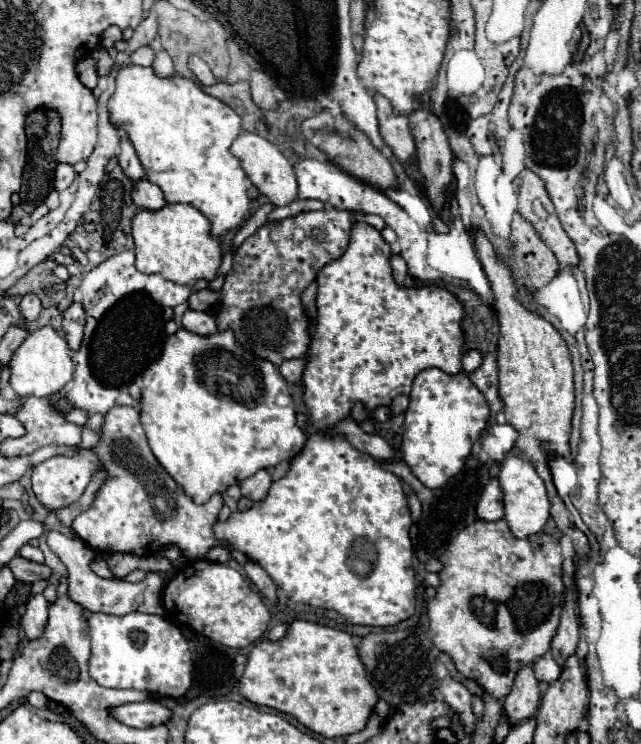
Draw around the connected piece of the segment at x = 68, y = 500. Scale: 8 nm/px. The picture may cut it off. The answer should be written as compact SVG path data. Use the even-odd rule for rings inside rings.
M79 448L79 454L75 456L53 456L41 464L37 464L33 468L33 492L37 496L37 500L49 510L49 512L57 512L65 506L71 506L73 502L77 502L81 498L81 494L85 492L89 478L93 476L93 472L99 470L99 456L93 450L87 448Z

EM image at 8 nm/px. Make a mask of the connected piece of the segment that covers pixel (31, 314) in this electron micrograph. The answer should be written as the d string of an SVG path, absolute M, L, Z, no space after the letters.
M25 294L21 304L19 304L19 310L21 310L21 316L23 316L23 322L33 322L37 320L37 316L41 314L43 306L41 306L41 300L37 294Z

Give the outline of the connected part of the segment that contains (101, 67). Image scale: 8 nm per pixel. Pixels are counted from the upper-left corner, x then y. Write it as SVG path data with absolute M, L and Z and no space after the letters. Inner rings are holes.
M97 46L95 50L93 50L93 54L91 54L93 58L95 58L95 62L97 62L97 74L99 76L107 76L109 74L109 70L113 68L113 64L115 64L115 60L113 60L113 56L111 56L111 52L109 50L105 50L103 46Z

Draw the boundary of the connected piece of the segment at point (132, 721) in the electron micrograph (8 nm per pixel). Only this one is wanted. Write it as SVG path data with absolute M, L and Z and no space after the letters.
M149 700L149 702L133 702L109 708L109 716L131 728L149 728L165 724L171 718L171 710L155 700Z

